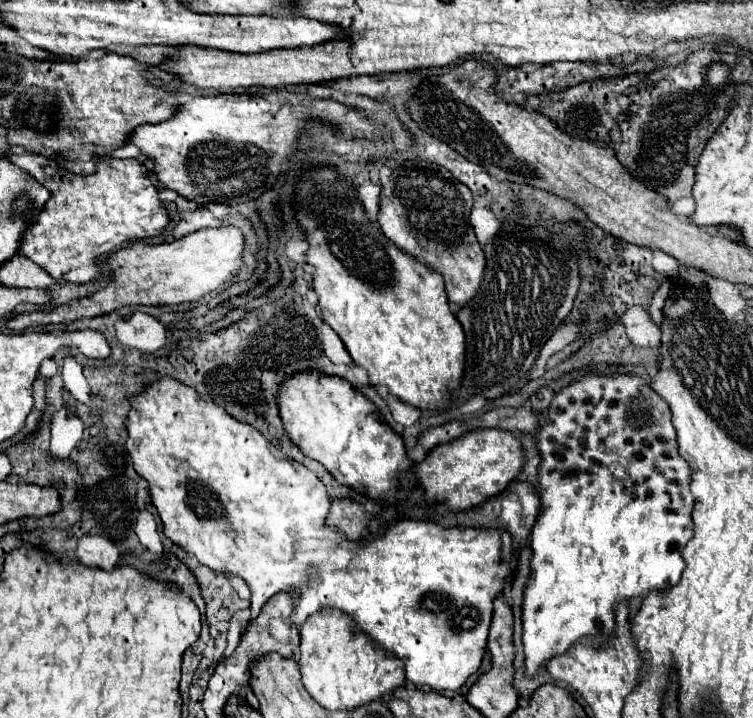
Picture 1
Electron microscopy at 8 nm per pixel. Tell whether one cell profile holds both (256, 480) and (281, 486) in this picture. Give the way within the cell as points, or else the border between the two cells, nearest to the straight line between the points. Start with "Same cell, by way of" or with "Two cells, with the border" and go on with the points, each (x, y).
Same cell, by way of (262, 476)

